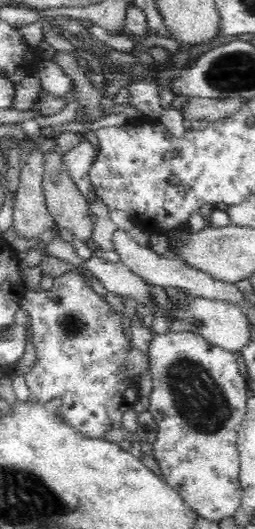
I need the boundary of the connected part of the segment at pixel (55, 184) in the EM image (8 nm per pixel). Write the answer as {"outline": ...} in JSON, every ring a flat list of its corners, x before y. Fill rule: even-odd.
{"outline":[[65,131,59,137,56,137,56,143,58,147,52,153,45,154,44,167,44,183,42,183,43,193,46,197,46,204,48,206,48,212,54,217,55,223,59,228,66,227,72,231,73,235,90,246,95,223,90,219,90,206,85,201,85,197,80,194,80,190,76,188,76,185,72,182,70,175,63,169,62,157,70,150,81,143,81,135,72,131]]}

